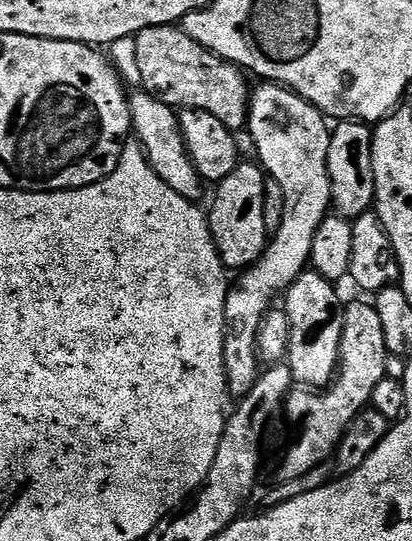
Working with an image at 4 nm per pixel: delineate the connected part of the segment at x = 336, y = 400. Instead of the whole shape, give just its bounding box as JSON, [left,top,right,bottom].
[276,302,388,484]

